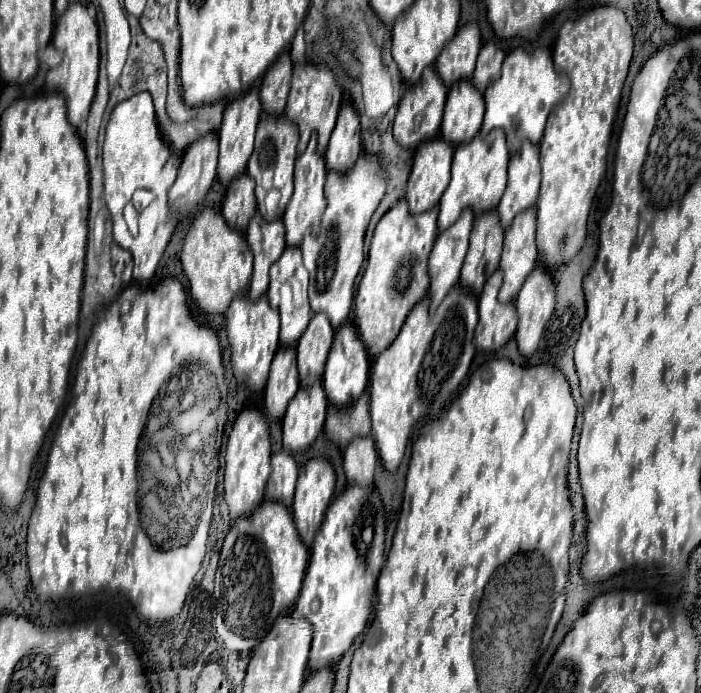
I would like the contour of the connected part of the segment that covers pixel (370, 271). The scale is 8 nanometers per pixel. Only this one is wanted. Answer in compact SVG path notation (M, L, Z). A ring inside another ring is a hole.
M400 199L390 211L378 221L370 253L368 267L358 285L358 295L354 299L356 309L356 329L362 337L370 355L382 353L390 341L400 333L402 323L408 317L408 311L428 293L430 275L428 275L428 255L438 235L436 227L438 209L430 209L422 215L412 215L408 211L406 199Z

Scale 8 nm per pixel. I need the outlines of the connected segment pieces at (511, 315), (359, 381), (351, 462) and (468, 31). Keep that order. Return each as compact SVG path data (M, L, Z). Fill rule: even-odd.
M496 269L494 275L488 277L488 281L478 297L480 321L478 321L476 335L474 335L474 343L476 343L478 351L496 351L516 331L518 317L516 317L514 303L498 301L500 287L502 287L502 271Z
M344 323L336 331L332 349L330 349L328 359L326 359L324 375L322 375L322 385L324 385L324 391L326 391L328 401L332 405L348 405L350 401L356 401L364 393L364 389L366 389L368 371L370 371L370 365L368 365L368 355L366 355L364 345L358 339L356 329L350 323Z
M356 437L344 449L344 473L352 485L372 485L374 467L378 463L378 453L374 439Z
M474 21L458 29L458 33L454 35L454 41L450 41L446 49L442 49L436 61L436 71L446 81L446 85L452 85L462 77L466 79L472 77L480 47L482 47L480 29Z

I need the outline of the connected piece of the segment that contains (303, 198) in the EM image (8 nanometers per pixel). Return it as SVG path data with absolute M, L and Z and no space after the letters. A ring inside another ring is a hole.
M312 133L306 151L296 159L296 167L294 167L294 193L292 193L292 199L288 201L284 217L282 217L284 227L286 227L286 245L288 247L294 247L294 245L302 243L302 237L304 237L304 233L308 229L312 229L312 233L318 233L320 217L322 217L322 213L326 209L324 179L326 179L326 161L324 161L324 155L318 151L316 133Z

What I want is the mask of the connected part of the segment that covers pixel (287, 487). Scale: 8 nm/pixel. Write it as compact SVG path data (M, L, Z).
M274 453L272 455L272 473L266 485L266 497L282 501L290 507L294 499L294 485L298 477L298 465L288 453Z

